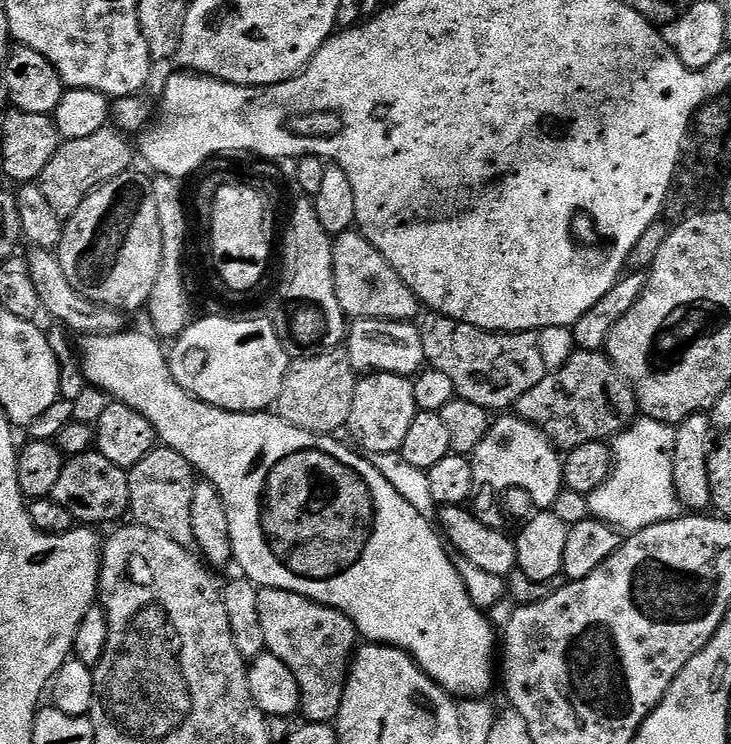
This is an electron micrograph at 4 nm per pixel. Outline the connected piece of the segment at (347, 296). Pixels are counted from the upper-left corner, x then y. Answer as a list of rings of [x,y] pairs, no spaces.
[[[349,230],[337,235],[332,241],[332,257],[334,258],[334,290],[338,290],[338,302],[342,306],[345,317],[365,320],[415,321],[416,311],[422,305],[416,295],[402,282],[398,270],[382,258],[382,254],[359,231]]]

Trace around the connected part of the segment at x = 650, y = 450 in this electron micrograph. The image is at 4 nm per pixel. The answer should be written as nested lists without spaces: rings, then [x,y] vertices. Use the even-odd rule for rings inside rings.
[[[637,419],[611,441],[610,447],[612,471],[608,480],[586,496],[587,511],[595,519],[612,525],[621,533],[631,534],[681,515],[682,505],[674,490],[672,459],[676,428],[673,425],[660,420]]]

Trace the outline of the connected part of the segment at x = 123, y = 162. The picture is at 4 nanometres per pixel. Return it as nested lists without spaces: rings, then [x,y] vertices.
[[[109,126],[98,130],[98,134],[89,134],[87,138],[74,138],[61,143],[54,158],[50,158],[46,170],[42,170],[38,181],[51,209],[61,221],[67,222],[98,185],[105,184],[133,167],[134,148],[128,145],[128,141],[129,137],[119,128]]]

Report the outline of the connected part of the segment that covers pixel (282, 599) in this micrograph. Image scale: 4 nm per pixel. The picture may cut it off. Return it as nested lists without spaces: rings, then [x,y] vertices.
[[[277,588],[259,589],[257,614],[258,632],[263,637],[264,648],[282,658],[298,682],[299,715],[314,724],[335,721],[342,706],[348,669],[358,647],[358,633],[350,618],[343,616],[337,608],[328,608],[317,600]]]

